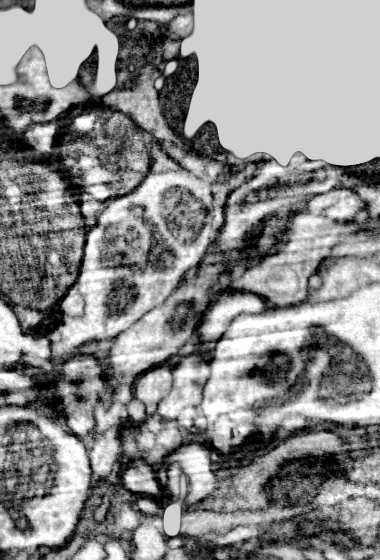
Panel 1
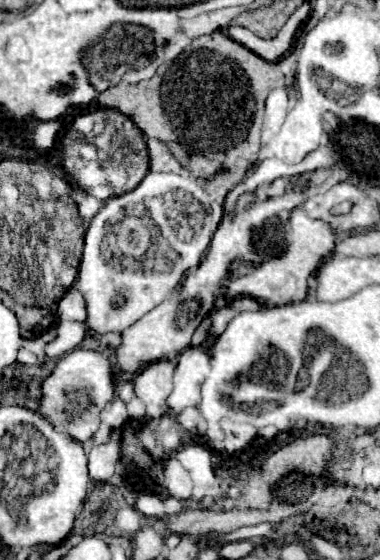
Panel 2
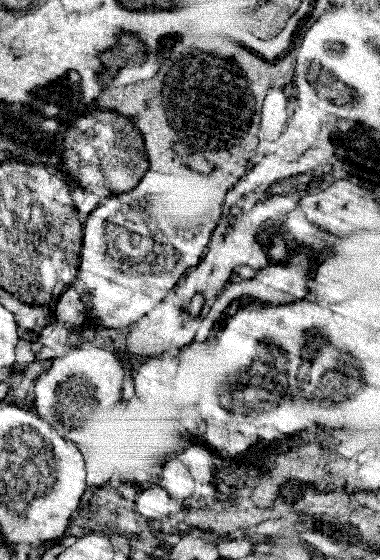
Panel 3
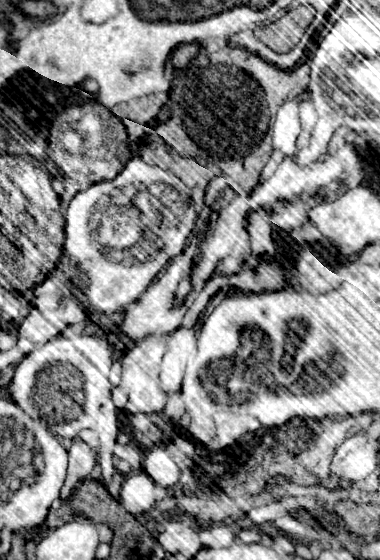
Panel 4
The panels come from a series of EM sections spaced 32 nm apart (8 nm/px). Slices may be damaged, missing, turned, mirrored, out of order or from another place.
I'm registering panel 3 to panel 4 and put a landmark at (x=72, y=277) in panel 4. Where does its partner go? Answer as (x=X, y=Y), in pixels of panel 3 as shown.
(x=88, y=288)

